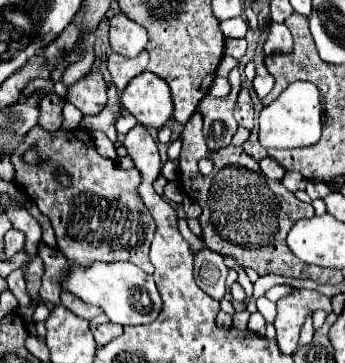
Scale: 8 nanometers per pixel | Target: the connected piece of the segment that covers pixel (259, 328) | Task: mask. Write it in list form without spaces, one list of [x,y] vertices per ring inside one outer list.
[[[255,312],[250,315],[250,319],[248,322],[248,329],[260,336],[265,335],[266,331],[266,321],[260,312]]]

